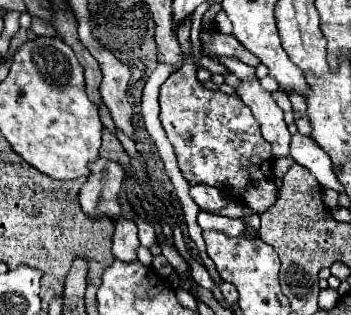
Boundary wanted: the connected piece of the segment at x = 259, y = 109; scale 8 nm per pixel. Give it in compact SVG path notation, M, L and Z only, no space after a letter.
M243 80L241 86L237 88L237 94L253 110L255 120L261 124L261 134L271 144L273 158L289 156L291 134L283 120L283 110L275 104L271 94L261 88L259 80L253 82Z

